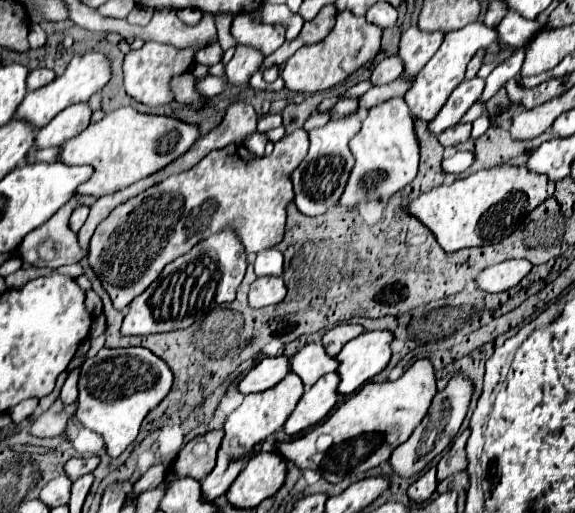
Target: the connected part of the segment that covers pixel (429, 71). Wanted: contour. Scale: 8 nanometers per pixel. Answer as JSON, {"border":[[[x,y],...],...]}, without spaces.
{"border":[[[482,21],[478,23],[472,23],[472,25],[466,25],[464,29],[458,29],[458,31],[452,31],[444,37],[442,45],[438,47],[438,51],[432,55],[432,59],[428,61],[428,65],[422,67],[422,71],[416,75],[416,79],[412,81],[412,87],[408,89],[408,93],[404,95],[404,101],[408,103],[410,107],[410,113],[412,117],[418,117],[418,119],[424,119],[424,121],[432,121],[438,111],[442,109],[442,105],[448,101],[450,93],[464,81],[464,73],[466,73],[466,65],[468,61],[472,59],[472,55],[484,47],[484,45],[496,45],[500,47],[500,51],[510,51],[510,53],[516,53],[518,47],[512,47],[512,45],[504,45],[500,41],[500,35],[496,29],[490,29],[486,27]]]}

